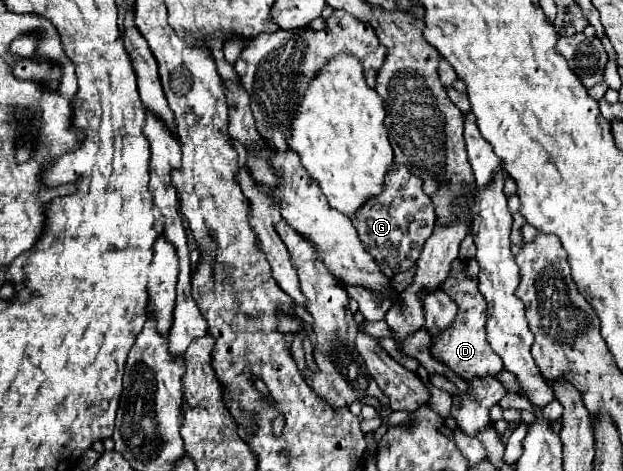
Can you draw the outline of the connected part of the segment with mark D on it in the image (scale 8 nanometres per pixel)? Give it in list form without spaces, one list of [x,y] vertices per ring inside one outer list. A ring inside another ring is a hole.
[[[458,258],[452,264],[452,274],[448,276],[448,282],[444,282],[442,290],[446,294],[450,294],[454,298],[454,302],[458,304],[458,316],[456,322],[444,332],[440,334],[440,338],[436,338],[436,342],[432,344],[432,354],[444,362],[452,372],[458,372],[464,378],[482,378],[482,376],[496,376],[496,372],[502,370],[500,366],[500,358],[496,358],[496,354],[492,354],[492,348],[488,346],[486,340],[486,302],[484,298],[478,294],[478,286],[476,280],[466,278],[466,268],[464,262]]]

